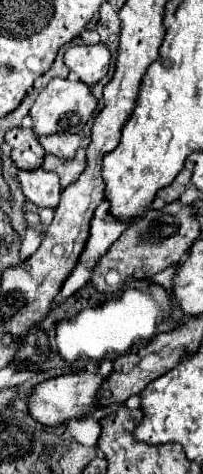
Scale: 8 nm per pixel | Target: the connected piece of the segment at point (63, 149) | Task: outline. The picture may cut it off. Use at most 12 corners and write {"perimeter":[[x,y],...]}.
{"perimeter":[[42,135],[46,153],[72,159],[80,147],[80,135]]}

